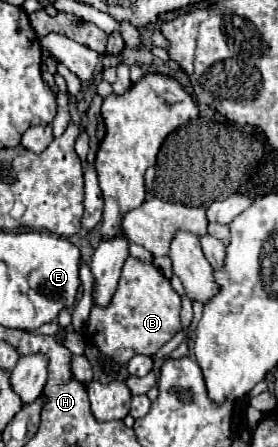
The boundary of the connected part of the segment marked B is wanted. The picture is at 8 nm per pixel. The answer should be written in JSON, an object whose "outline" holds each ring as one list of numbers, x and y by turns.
{"outline":[[129,256,123,264,119,286,109,308,91,308,85,338,115,362,127,364,137,354,153,356,161,346,165,346,181,330,179,312,181,298,171,288,169,280,153,264]]}

